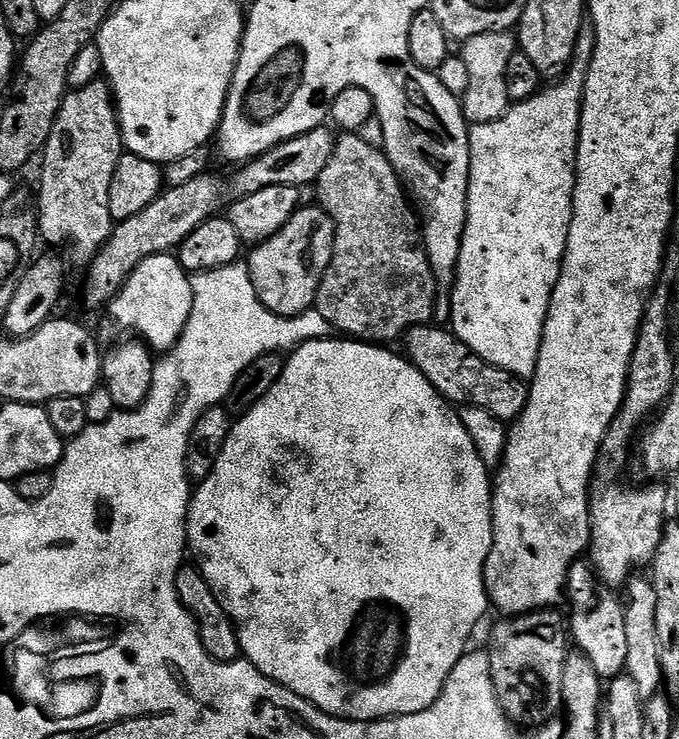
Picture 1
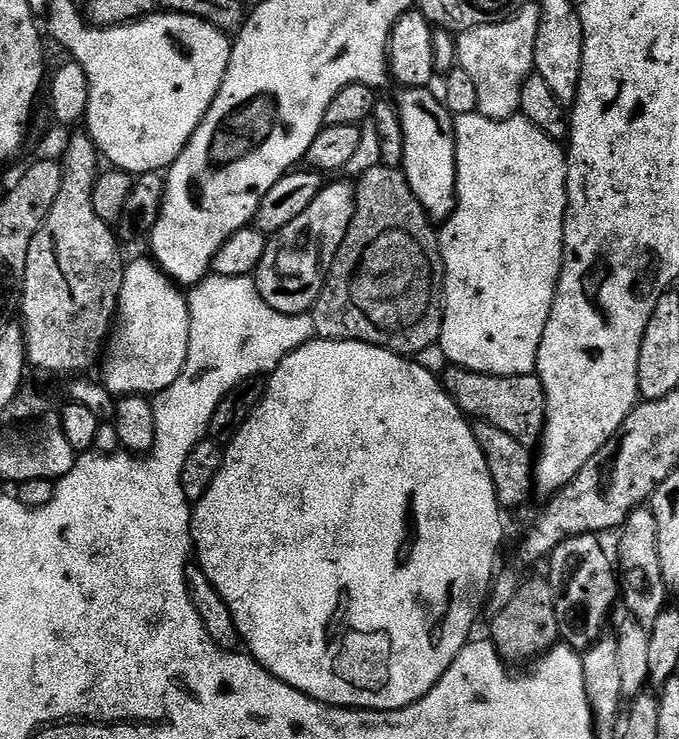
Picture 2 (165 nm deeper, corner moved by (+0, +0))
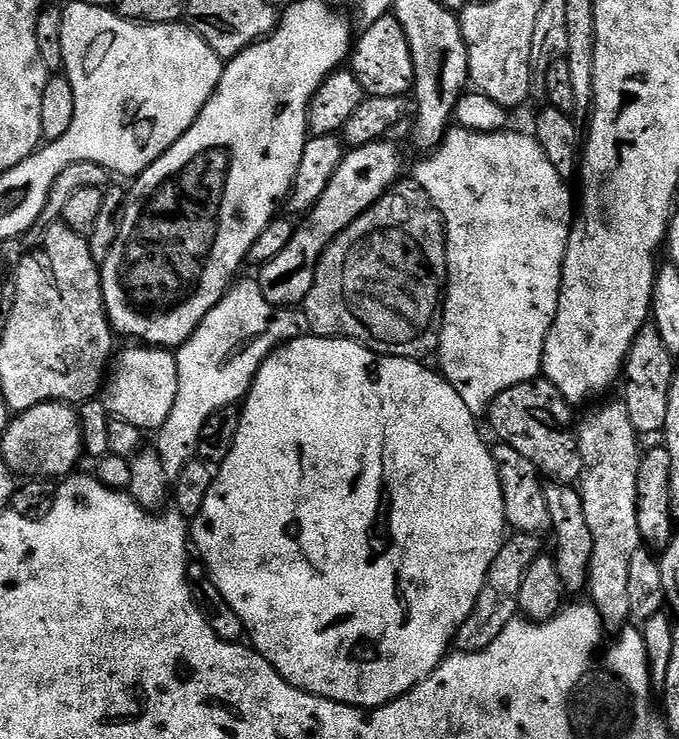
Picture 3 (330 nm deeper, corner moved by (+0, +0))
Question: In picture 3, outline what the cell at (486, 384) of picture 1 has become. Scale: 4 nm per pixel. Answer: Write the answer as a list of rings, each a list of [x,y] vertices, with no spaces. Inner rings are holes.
[[[537,378],[522,382],[518,386],[510,386],[510,390],[502,390],[502,394],[498,394],[498,398],[494,398],[494,402],[488,407],[486,421],[488,420],[489,426],[496,431],[497,437],[495,439],[505,444],[509,444],[510,446],[514,446],[514,450],[518,450],[518,454],[522,454],[522,458],[526,458],[538,471],[540,471],[541,477],[547,478],[549,481],[557,484],[575,485],[577,481],[579,481],[581,474],[583,474],[584,467],[582,466],[582,454],[576,445],[578,432],[574,427],[574,420],[572,424],[572,412],[574,412],[573,405],[569,404],[568,399],[565,398],[549,380]]]

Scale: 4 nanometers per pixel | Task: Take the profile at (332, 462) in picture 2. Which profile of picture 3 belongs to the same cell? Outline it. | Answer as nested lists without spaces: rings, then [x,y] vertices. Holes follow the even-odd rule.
[[[311,334],[301,336],[299,340],[289,340],[280,345],[275,352],[270,353],[262,362],[258,374],[254,378],[251,390],[242,401],[240,408],[240,421],[238,422],[238,438],[234,438],[234,446],[230,454],[226,454],[224,461],[215,469],[210,494],[206,494],[206,502],[202,502],[200,515],[195,517],[190,524],[190,540],[194,545],[194,552],[198,555],[199,563],[208,571],[208,577],[218,586],[218,594],[230,602],[230,610],[242,618],[242,626],[250,637],[251,647],[270,662],[270,666],[290,686],[294,686],[303,692],[309,692],[311,696],[321,696],[327,700],[333,700],[339,704],[349,704],[355,708],[381,708],[383,704],[389,704],[399,696],[418,687],[430,673],[449,655],[453,647],[456,631],[470,618],[470,610],[474,610],[474,602],[478,602],[478,594],[482,594],[482,586],[486,582],[486,574],[490,570],[490,562],[498,554],[501,544],[506,539],[506,525],[504,522],[504,499],[502,498],[502,486],[498,478],[496,463],[492,457],[492,448],[484,445],[480,432],[476,429],[477,417],[462,402],[458,390],[450,386],[450,382],[444,379],[439,371],[427,368],[427,363],[407,356],[382,356],[379,352],[370,351],[364,344],[357,340],[347,338],[329,338],[326,336],[313,336]]]

